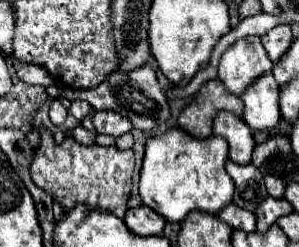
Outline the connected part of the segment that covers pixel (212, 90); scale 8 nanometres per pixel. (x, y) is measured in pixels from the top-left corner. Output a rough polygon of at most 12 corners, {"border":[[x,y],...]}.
{"border":[[218,79],[206,81],[178,125],[210,137],[220,109],[242,115],[242,99]]}

